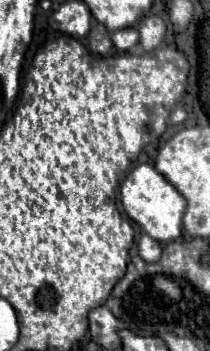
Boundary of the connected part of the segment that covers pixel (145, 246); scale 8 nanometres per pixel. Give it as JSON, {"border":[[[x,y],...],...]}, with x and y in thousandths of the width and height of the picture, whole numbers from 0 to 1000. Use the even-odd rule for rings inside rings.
{"border":[[[676,667],[657,684],[657,718],[667,718],[676,741],[752,746],[762,724],[771,724],[771,695],[743,689],[733,678],[705,678],[705,667]]]}

